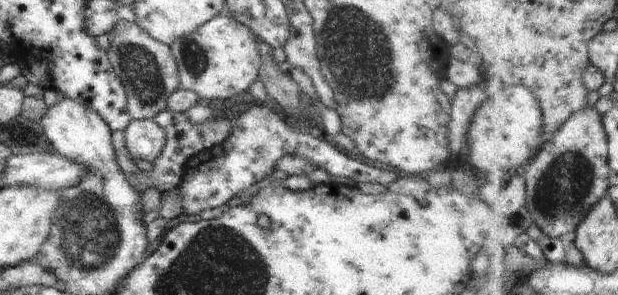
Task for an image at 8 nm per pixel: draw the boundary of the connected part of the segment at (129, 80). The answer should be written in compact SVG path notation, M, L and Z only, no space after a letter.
M119 20L111 30L107 58L127 93L128 111L132 120L152 120L155 114L167 109L167 98L180 87L178 68L171 47L151 38L135 22Z

